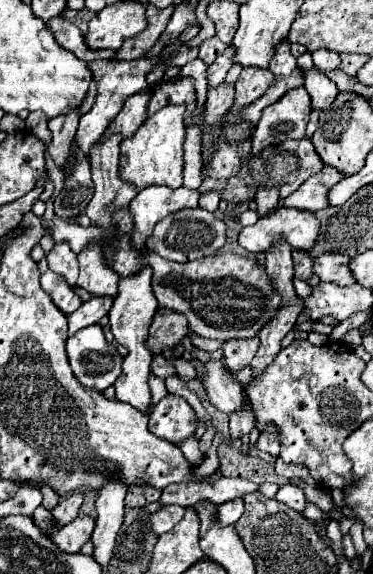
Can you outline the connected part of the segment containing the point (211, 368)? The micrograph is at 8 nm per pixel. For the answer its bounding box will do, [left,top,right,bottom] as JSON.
[204,362,246,414]

